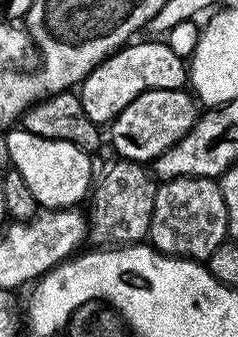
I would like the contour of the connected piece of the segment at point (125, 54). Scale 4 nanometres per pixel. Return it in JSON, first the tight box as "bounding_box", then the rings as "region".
{"bounding_box":[79,39,190,126],"region":[[[137,39],[125,44],[103,60],[79,85],[82,110],[86,110],[90,122],[101,126],[111,125],[113,118],[126,110],[126,106],[130,106],[138,94],[146,90],[183,89],[189,83],[190,68],[186,60],[174,54],[174,50],[163,39],[148,39],[152,40]]]}

